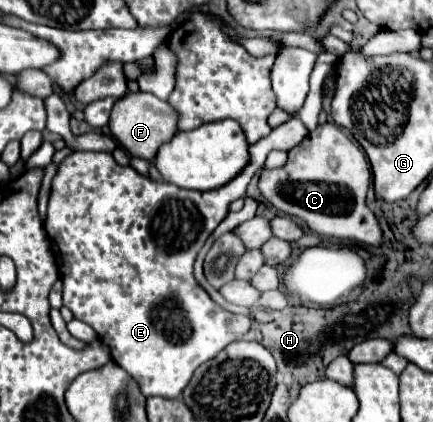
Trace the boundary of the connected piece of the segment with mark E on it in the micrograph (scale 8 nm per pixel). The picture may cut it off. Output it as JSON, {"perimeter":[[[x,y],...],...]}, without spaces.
{"perimeter":[[[292,117],[272,129],[268,137],[250,145],[250,161],[240,177],[234,177],[228,185],[212,191],[190,191],[146,179],[136,169],[118,165],[112,153],[76,151],[58,165],[58,173],[52,181],[46,231],[52,241],[63,283],[63,305],[74,313],[76,319],[86,321],[98,333],[98,339],[110,347],[112,359],[130,373],[130,377],[140,385],[144,397],[176,399],[202,363],[216,357],[228,343],[242,339],[250,329],[250,319],[246,315],[228,313],[206,295],[192,275],[192,265],[204,241],[228,213],[230,201],[244,197],[246,185],[264,165],[266,155],[274,149],[288,151],[306,135],[308,129],[302,121]]]}

